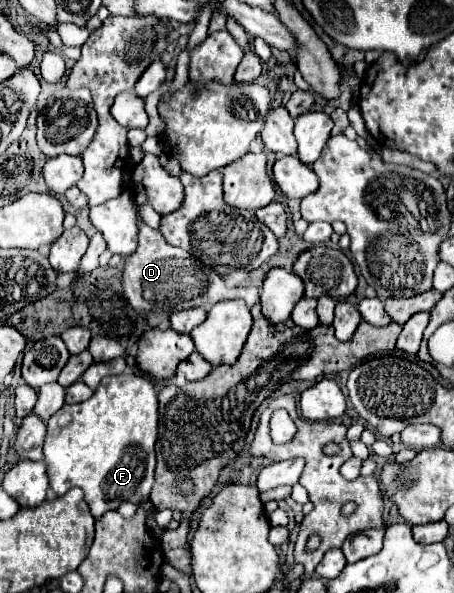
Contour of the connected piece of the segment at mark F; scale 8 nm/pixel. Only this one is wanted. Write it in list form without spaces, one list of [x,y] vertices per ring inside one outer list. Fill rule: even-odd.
[[[114,375],[104,377],[100,387],[84,403],[64,405],[52,419],[48,419],[48,433],[44,441],[44,463],[48,469],[50,487],[56,495],[64,495],[70,487],[80,487],[94,517],[118,509],[120,503],[142,505],[150,499],[154,485],[154,445],[158,437],[158,395],[152,379],[146,375]]]

